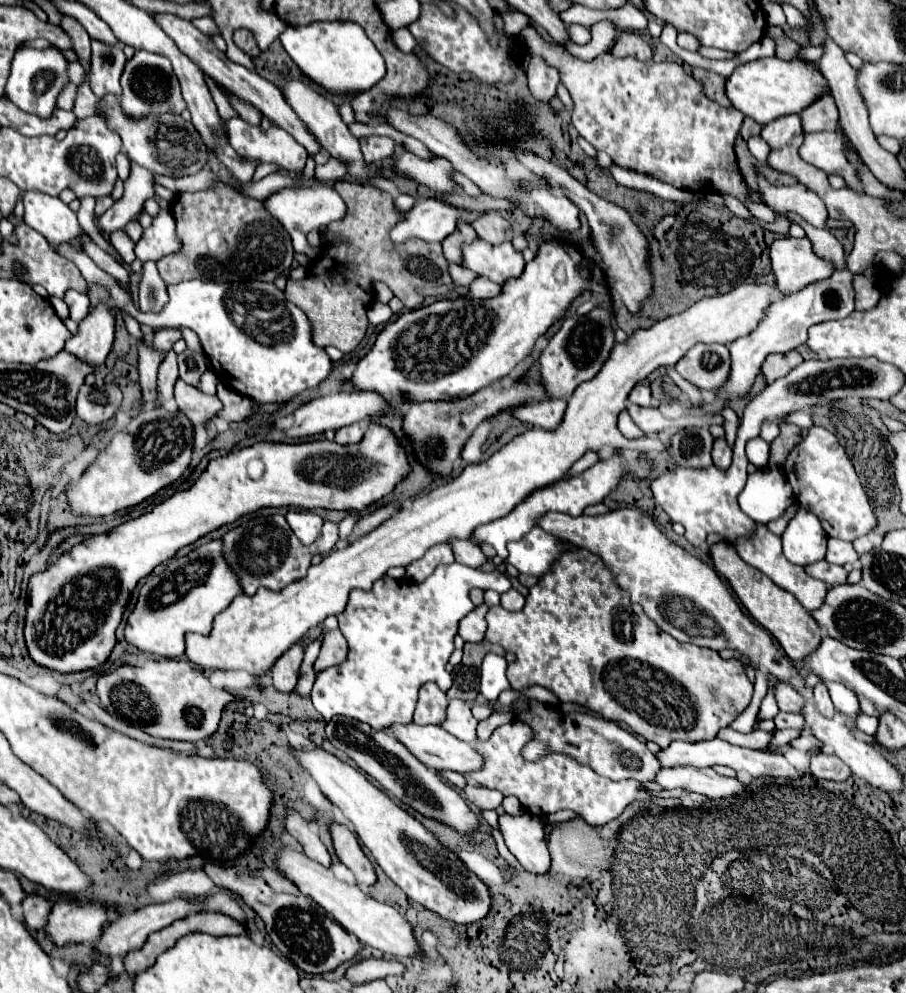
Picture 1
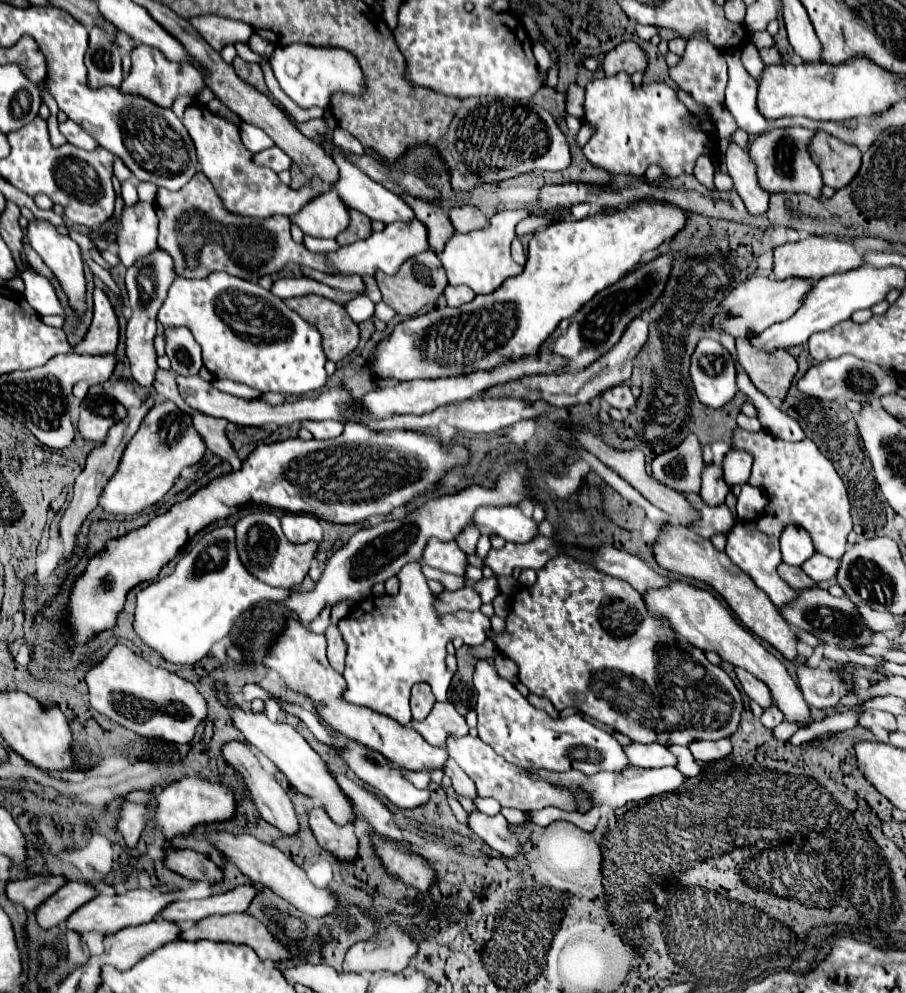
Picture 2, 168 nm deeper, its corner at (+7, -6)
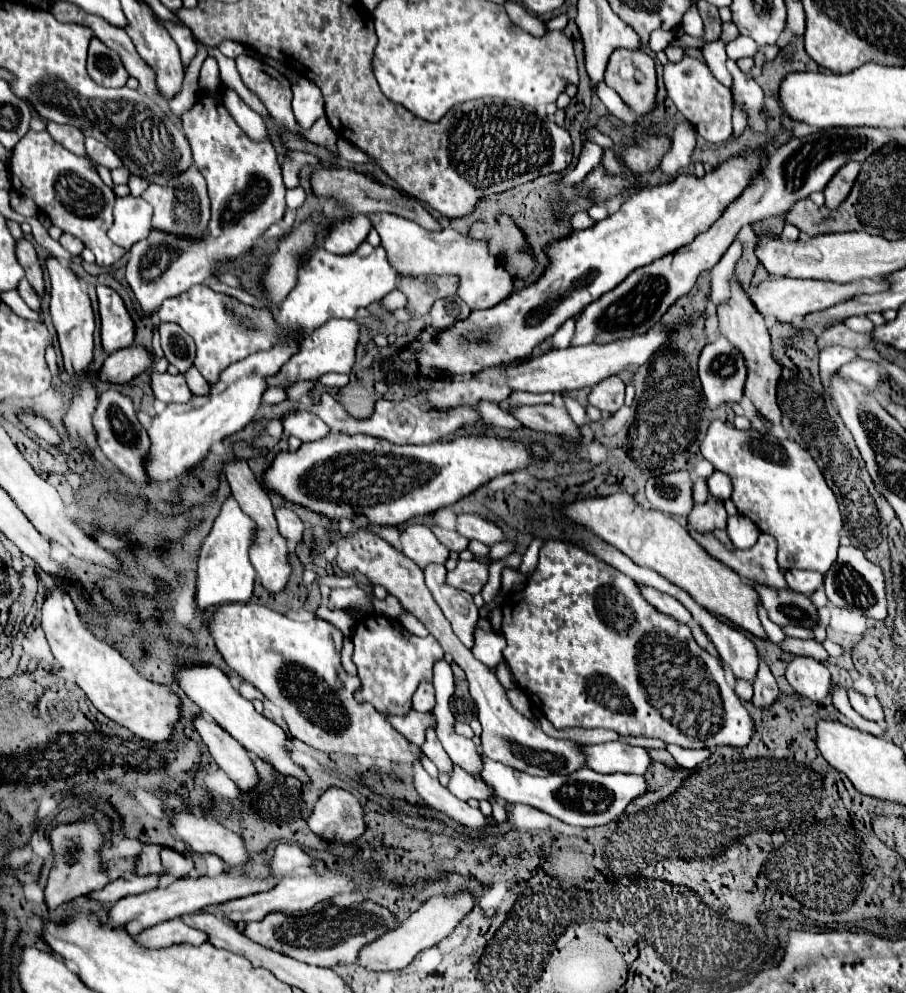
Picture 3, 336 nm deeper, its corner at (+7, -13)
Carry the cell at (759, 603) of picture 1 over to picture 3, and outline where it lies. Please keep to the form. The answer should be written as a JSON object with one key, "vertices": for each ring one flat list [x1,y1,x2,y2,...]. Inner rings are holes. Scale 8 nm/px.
{"vertices":[[612,494,606,498,574,502,570,506,564,506,562,512,574,522,590,528,598,538,612,544,634,562,652,568,672,584,686,590,706,610,728,618,756,638,768,640,768,634,764,632,758,618,760,596,754,586,740,578,734,570,712,558,698,542,694,542,694,538,690,538,688,530,680,522,676,522,676,518,658,510,642,510,630,494]]}

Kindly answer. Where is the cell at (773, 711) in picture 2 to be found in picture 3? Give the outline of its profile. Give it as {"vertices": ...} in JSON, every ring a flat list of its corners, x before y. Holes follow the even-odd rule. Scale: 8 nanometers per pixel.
{"vertices":[[760,660,758,678,754,682,754,700,752,702,758,710,766,710,778,702,778,696,780,696,780,690,776,686,776,680,774,680,770,668,766,666,766,662]]}

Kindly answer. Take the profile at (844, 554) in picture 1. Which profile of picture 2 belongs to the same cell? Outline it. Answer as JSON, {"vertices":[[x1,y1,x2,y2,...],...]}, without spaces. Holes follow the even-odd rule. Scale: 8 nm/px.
{"vertices":[[814,553,810,559,806,559,806,563,802,563,802,571,806,575,810,575,810,579,814,579,816,583,820,581,828,581,836,575,838,571,838,561,828,559,826,555]]}

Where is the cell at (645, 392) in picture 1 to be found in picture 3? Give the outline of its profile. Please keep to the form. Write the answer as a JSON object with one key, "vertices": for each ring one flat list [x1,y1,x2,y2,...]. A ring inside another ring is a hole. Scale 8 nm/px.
{"vertices":[[610,376,592,388,588,402,604,414,614,414,624,406,624,388,626,386,618,376]]}

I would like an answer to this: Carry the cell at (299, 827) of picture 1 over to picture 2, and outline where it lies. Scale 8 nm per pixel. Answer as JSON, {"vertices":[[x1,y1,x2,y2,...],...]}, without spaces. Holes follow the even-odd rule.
{"vertices":[[228,741,222,745,222,757,224,761,240,775,248,795,250,795,250,801,256,805,258,813,262,815,264,821,268,821,270,825,278,827,282,833,286,835,296,835,298,833,298,819,296,819,296,813,294,813,294,805,288,797,288,793,280,787,280,783,274,779,274,775,270,775,258,761,256,757,256,751,248,745,248,743,242,743,242,741]]}

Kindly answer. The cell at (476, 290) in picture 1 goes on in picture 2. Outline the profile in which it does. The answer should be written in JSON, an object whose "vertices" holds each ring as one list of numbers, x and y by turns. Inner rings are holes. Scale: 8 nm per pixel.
{"vertices":[[448,285,448,287,444,289,444,297,446,297,446,303,448,303,450,307,460,307,460,305,464,305,464,303,470,303,470,301,476,297,476,293,474,293,470,287,466,287,466,285,460,285,460,287]]}

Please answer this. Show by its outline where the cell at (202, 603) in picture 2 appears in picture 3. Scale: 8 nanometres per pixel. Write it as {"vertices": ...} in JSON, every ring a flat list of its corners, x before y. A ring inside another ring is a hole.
{"vertices":[[230,496,214,520,212,530,202,542,198,568,196,568,196,596,198,606,206,610,208,606,222,606,232,602,248,602,254,596,256,570,248,560,248,546,254,536,254,522,242,514,238,502]]}

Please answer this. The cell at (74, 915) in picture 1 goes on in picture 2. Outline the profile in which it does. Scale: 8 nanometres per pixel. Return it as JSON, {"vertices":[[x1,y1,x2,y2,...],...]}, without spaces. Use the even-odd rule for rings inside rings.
{"vertices":[[150,887,150,889,130,889,122,895,98,895,96,899,92,899,90,903,82,905,82,909,74,911,68,921,66,927,76,931,76,933,88,933,88,931,98,931,104,935,112,935,124,927,130,925,142,925,142,923,150,923,156,919,156,915,160,915,160,911,164,907,168,907,174,901,174,893,164,889,164,887]]}

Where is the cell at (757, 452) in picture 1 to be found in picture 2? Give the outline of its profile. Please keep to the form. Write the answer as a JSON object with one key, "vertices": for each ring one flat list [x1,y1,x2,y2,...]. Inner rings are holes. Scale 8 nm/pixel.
{"vertices":[[730,449,722,461,722,477,730,487,744,485,746,479,750,477,750,469,752,469,752,457,738,449]]}

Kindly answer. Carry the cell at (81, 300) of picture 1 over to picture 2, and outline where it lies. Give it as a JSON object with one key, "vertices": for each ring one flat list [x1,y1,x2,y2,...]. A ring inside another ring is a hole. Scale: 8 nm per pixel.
{"vertices":[[24,269,20,277,26,283,24,299,30,303,30,307,36,309,38,315,64,315,64,309,56,297,56,291,46,277,38,275,32,269]]}

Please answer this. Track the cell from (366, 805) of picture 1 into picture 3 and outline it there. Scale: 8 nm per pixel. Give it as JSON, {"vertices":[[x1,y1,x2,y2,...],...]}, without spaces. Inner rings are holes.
{"vertices":[[190,666,190,668,182,668,176,672,176,678,180,682,180,688,208,714,212,716,228,734,232,734,240,744,244,744,244,748,248,752,252,752,254,756,262,758,264,762,272,764,272,768,284,776,292,776,296,780,300,780,302,784,310,784,312,780,308,778,308,774,304,772,302,766,298,766,288,752,288,734,274,722,270,722,268,718,264,718,262,714,258,714,254,710,254,704,248,702,246,698,242,698,230,684,228,676,216,668,216,666]]}

